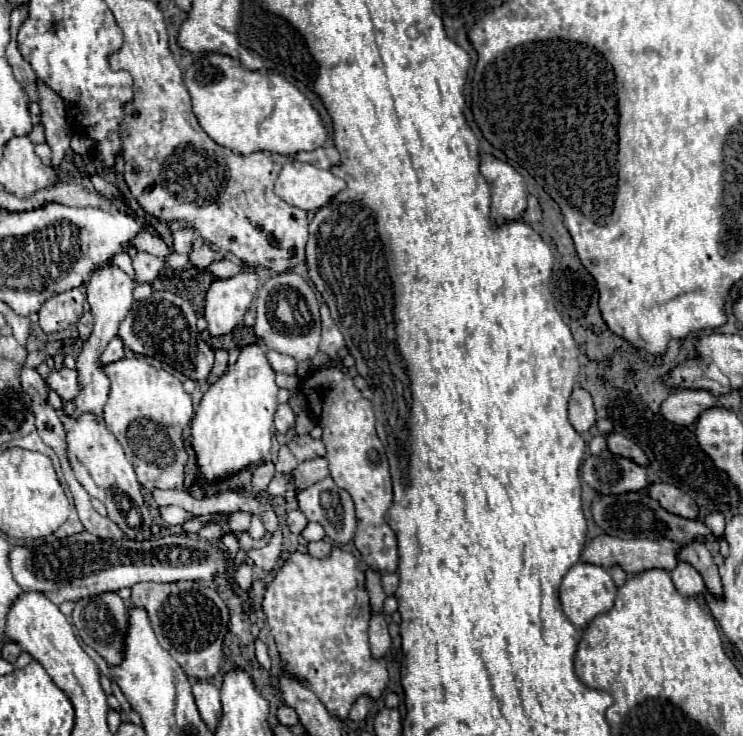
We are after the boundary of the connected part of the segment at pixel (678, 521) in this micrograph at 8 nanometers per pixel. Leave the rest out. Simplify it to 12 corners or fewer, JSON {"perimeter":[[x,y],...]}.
{"perimeter":[[646,493],[606,495],[596,523],[620,539],[718,539]]}

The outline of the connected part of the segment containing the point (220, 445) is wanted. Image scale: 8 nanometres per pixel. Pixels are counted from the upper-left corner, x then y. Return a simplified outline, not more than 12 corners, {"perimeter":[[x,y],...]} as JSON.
{"perimeter":[[260,343],[192,419],[202,479],[270,453],[278,389]]}

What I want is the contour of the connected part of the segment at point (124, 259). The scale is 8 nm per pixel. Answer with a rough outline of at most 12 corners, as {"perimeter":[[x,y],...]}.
{"perimeter":[[116,253],[104,265],[116,265],[134,277],[128,253]]}

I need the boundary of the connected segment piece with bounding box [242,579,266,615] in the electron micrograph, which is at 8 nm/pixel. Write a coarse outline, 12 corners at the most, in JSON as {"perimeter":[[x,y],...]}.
{"perimeter":[[258,579],[248,589],[248,601],[242,603],[248,615],[260,609],[266,583]]}

